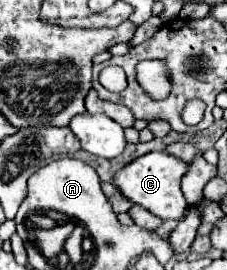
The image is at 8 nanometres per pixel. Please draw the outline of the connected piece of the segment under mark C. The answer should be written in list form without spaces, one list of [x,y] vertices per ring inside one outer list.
[[[154,151],[154,153],[148,153],[140,159],[132,161],[124,169],[120,169],[116,173],[114,181],[120,187],[120,191],[132,203],[148,209],[156,217],[160,217],[160,219],[180,219],[180,217],[184,217],[184,213],[188,209],[188,203],[186,203],[184,193],[180,189],[180,181],[186,173],[188,173],[188,165],[184,161],[176,159],[174,155],[170,155],[166,151]]]

